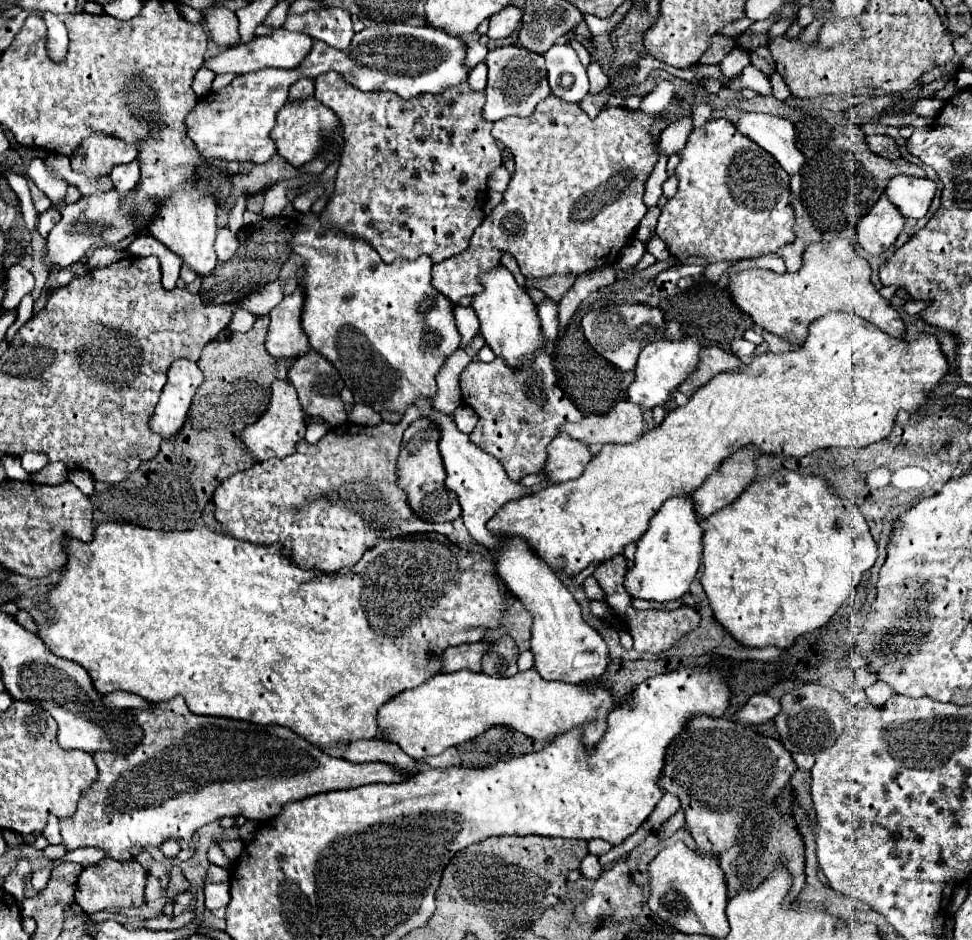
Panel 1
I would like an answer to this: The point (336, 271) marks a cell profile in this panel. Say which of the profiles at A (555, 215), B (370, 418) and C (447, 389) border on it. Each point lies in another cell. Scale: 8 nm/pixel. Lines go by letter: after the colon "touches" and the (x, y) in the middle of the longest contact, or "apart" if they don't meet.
A: touches (439, 290)
B: touches (367, 406)
C: touches (441, 367)

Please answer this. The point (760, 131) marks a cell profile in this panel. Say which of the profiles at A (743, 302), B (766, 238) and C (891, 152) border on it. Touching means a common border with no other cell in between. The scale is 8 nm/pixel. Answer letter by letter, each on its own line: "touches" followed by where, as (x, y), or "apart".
A: apart
B: touches (762, 148)
C: apart

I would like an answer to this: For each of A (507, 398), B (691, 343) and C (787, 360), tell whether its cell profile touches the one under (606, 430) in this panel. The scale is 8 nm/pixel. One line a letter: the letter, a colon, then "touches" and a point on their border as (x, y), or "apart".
A: touches (572, 422)
B: touches (636, 403)
C: touches (631, 441)

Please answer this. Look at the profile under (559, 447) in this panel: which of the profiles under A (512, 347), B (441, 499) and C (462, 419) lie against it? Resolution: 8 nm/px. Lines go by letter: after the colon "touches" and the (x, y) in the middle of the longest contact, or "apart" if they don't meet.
A: apart
B: apart
C: apart

